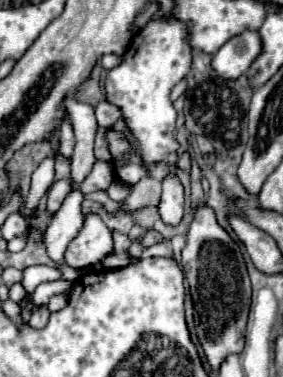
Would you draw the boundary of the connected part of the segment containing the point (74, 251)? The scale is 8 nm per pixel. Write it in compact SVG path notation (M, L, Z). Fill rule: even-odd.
M90 214L84 218L80 234L68 244L64 260L72 268L88 268L102 262L112 252L114 252L112 232L96 214Z

